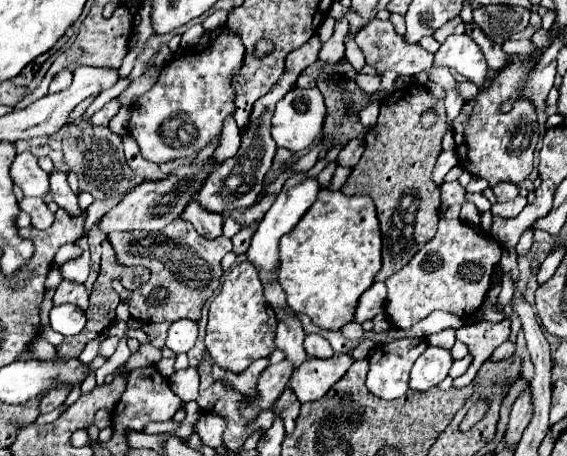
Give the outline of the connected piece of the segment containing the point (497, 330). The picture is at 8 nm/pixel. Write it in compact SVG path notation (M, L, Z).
M504 319L500 323L476 321L472 325L456 329L456 339L468 347L473 361L464 375L453 380L453 387L460 389L470 385L476 371L479 371L486 359L492 355L492 351L498 345L502 345L508 337L510 337L510 319Z

